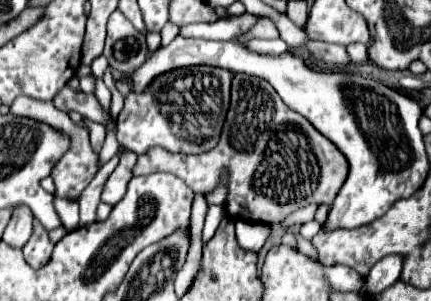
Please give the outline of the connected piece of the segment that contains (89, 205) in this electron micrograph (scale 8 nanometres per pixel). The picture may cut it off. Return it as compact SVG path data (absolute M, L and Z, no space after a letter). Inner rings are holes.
M119 147L117 155L115 155L111 161L107 161L107 163L97 171L97 175L93 177L93 181L85 187L85 191L83 191L81 197L77 199L79 205L81 205L81 225L91 225L91 223L95 221L95 209L97 209L97 205L99 205L101 187L105 185L105 181L107 181L107 177L111 175L111 171L117 167L119 157L121 157L123 153L125 153L125 147Z

